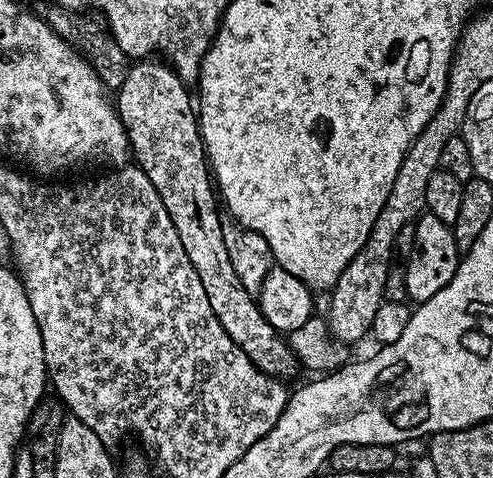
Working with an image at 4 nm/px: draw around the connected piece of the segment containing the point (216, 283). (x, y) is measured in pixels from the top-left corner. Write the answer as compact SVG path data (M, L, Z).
M142 59L131 64L127 68L122 85L116 90L116 108L118 118L122 120L123 127L126 128L126 139L129 152L136 160L137 168L152 179L152 187L160 195L172 223L176 227L176 235L180 235L180 244L184 246L184 251L196 271L200 275L200 283L204 283L204 295L208 295L208 304L212 307L212 315L220 319L220 327L252 359L252 363L270 377L287 379L300 369L300 361L295 350L286 346L287 338L283 334L276 332L264 319L264 315L258 310L256 297L249 294L241 286L236 277L235 268L232 267L231 256L224 245L222 226L224 224L223 214L220 212L220 201L216 196L216 186L212 180L212 171L208 166L206 154L202 148L202 133L198 130L198 114L195 102L192 100L192 93L188 90L187 82L178 78L178 73L170 68L169 64L162 59Z

